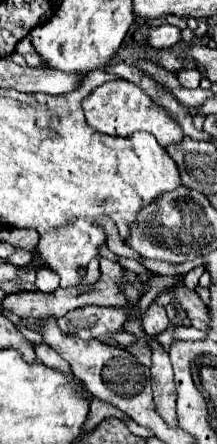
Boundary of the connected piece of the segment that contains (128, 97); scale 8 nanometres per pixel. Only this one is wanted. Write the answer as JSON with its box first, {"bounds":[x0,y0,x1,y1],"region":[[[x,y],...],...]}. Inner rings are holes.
{"bounds":[82,80,184,148],"region":[[[126,80],[106,82],[106,84],[94,88],[82,100],[82,110],[86,114],[88,126],[92,126],[98,132],[110,134],[110,136],[132,136],[136,130],[144,130],[144,132],[150,132],[158,140],[158,144],[164,148],[168,144],[178,144],[184,138],[180,124],[176,124],[176,120],[172,120],[172,116],[168,116],[168,112],[164,112],[164,108],[154,104],[146,92],[142,92],[138,86],[134,86]]]}

